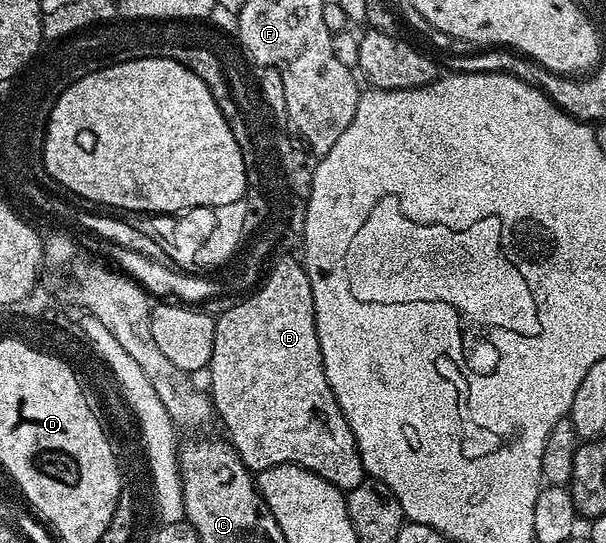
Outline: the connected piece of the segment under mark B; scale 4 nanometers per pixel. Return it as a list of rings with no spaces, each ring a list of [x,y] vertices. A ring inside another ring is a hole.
[[[280,256],[271,265],[271,268],[272,273],[269,274],[268,272],[263,277],[262,283],[255,291],[238,299],[240,301],[237,304],[230,305],[221,316],[217,315],[215,317],[214,350],[212,351],[212,357],[206,369],[206,375],[212,379],[210,395],[215,415],[218,417],[218,420],[224,423],[224,428],[228,431],[226,433],[227,439],[230,441],[232,447],[236,449],[236,453],[242,458],[242,462],[248,467],[249,472],[255,474],[266,470],[270,466],[297,464],[306,470],[310,470],[314,474],[318,474],[322,478],[326,478],[326,482],[330,482],[338,489],[351,490],[351,488],[358,486],[366,478],[366,473],[362,466],[358,442],[354,438],[354,430],[350,430],[350,422],[346,422],[346,418],[334,398],[334,390],[330,390],[330,382],[326,382],[324,363],[322,362],[322,350],[320,349],[318,334],[316,333],[315,300],[314,294],[310,290],[310,278],[307,277],[304,266],[298,266],[292,256]]]

